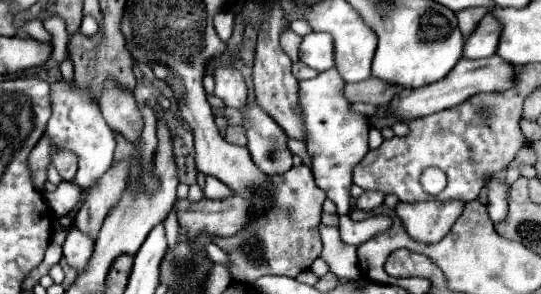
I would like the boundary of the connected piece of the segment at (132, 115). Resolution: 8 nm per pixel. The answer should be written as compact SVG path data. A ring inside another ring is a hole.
M109 82L99 106L103 118L115 132L121 132L129 142L137 142L143 130L143 116L131 92L121 90Z

